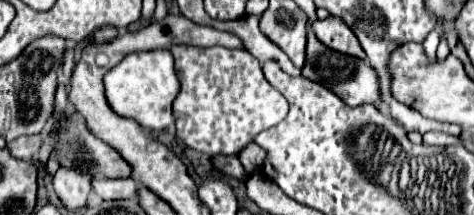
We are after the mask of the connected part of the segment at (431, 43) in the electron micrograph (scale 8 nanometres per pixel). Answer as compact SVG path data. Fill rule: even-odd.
M434 29L434 31L430 31L430 35L424 41L424 51L426 51L426 57L430 61L436 59L436 47L438 47L438 43L440 43L440 31Z

